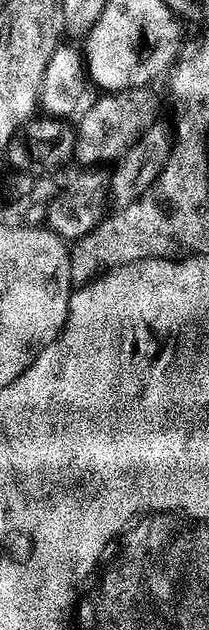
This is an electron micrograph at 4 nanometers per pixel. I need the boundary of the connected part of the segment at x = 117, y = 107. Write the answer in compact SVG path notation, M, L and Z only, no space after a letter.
M154 88L116 89L104 92L103 97L96 96L92 100L89 111L77 121L77 136L75 138L74 160L83 167L98 163L114 162L123 156L128 147L137 143L149 127L160 120L159 101L155 98Z

